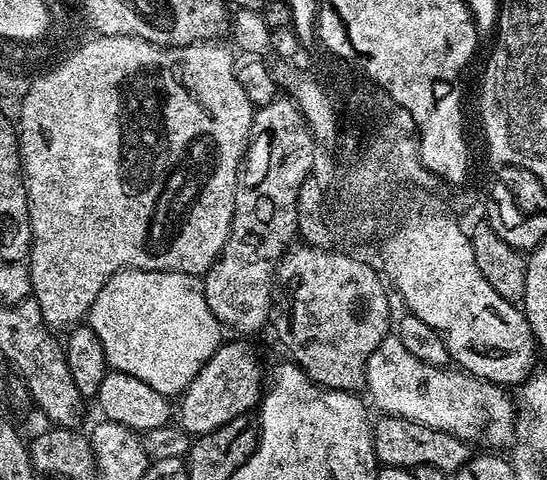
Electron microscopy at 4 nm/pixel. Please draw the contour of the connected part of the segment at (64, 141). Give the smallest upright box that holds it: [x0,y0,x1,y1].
[18,35,254,334]

